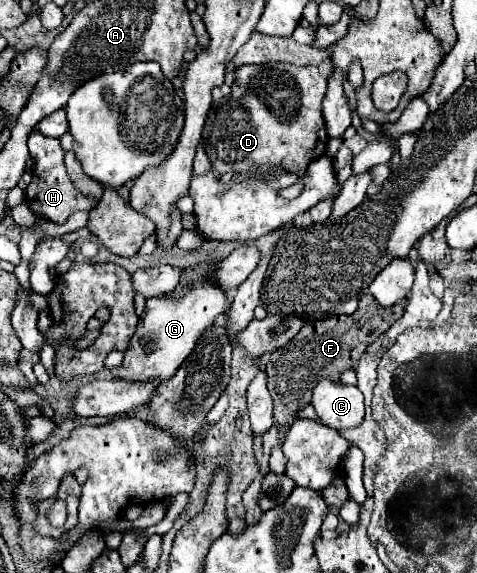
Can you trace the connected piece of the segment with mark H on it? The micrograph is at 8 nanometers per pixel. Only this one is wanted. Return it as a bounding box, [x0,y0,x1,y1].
[26,130,96,224]

